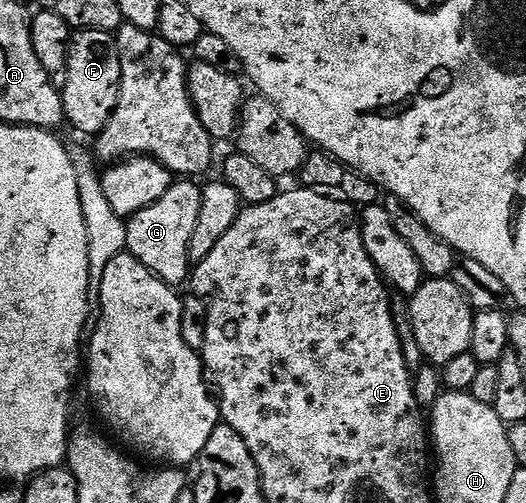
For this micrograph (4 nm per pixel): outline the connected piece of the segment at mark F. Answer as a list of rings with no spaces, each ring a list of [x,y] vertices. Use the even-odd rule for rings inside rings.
[[[99,30],[74,31],[69,42],[65,83],[60,89],[68,127],[73,127],[89,138],[96,137],[113,117],[113,111],[119,102],[120,89],[121,63],[114,33]]]

